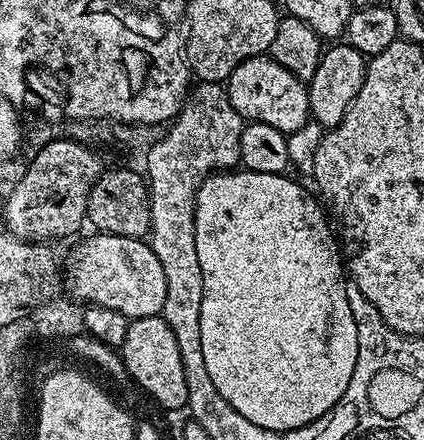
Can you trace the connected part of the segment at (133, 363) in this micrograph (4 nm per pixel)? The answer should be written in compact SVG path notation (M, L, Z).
M163 317L133 318L122 340L120 356L129 380L135 381L156 404L166 409L178 409L186 405L188 383L184 379L180 347L176 347L176 335L172 335L172 327L168 327Z

